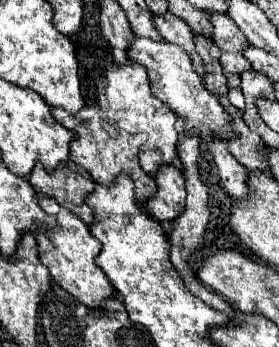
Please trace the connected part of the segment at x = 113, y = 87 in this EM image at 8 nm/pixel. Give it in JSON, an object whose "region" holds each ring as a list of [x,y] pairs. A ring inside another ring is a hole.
{"region":[[[114,63],[110,65],[104,75],[96,81],[98,91],[98,105],[104,109],[110,121],[114,121],[118,127],[122,127],[128,133],[148,133],[150,141],[146,141],[140,149],[140,165],[148,175],[154,175],[154,171],[162,163],[170,163],[176,157],[176,141],[178,131],[174,127],[176,115],[170,107],[160,103],[150,91],[150,83],[146,77],[146,71],[138,63]]]}

